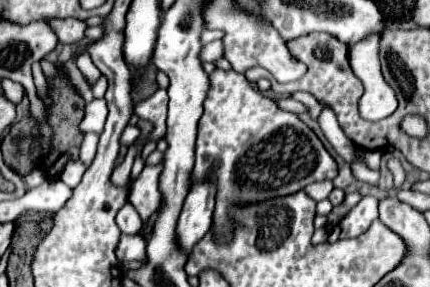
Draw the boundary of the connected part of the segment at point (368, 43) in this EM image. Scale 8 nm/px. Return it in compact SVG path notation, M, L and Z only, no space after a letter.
M370 35L364 43L356 43L349 49L349 62L354 75L362 81L364 95L360 99L360 115L366 121L380 121L392 115L398 107L394 89L386 83L378 57L380 39Z

